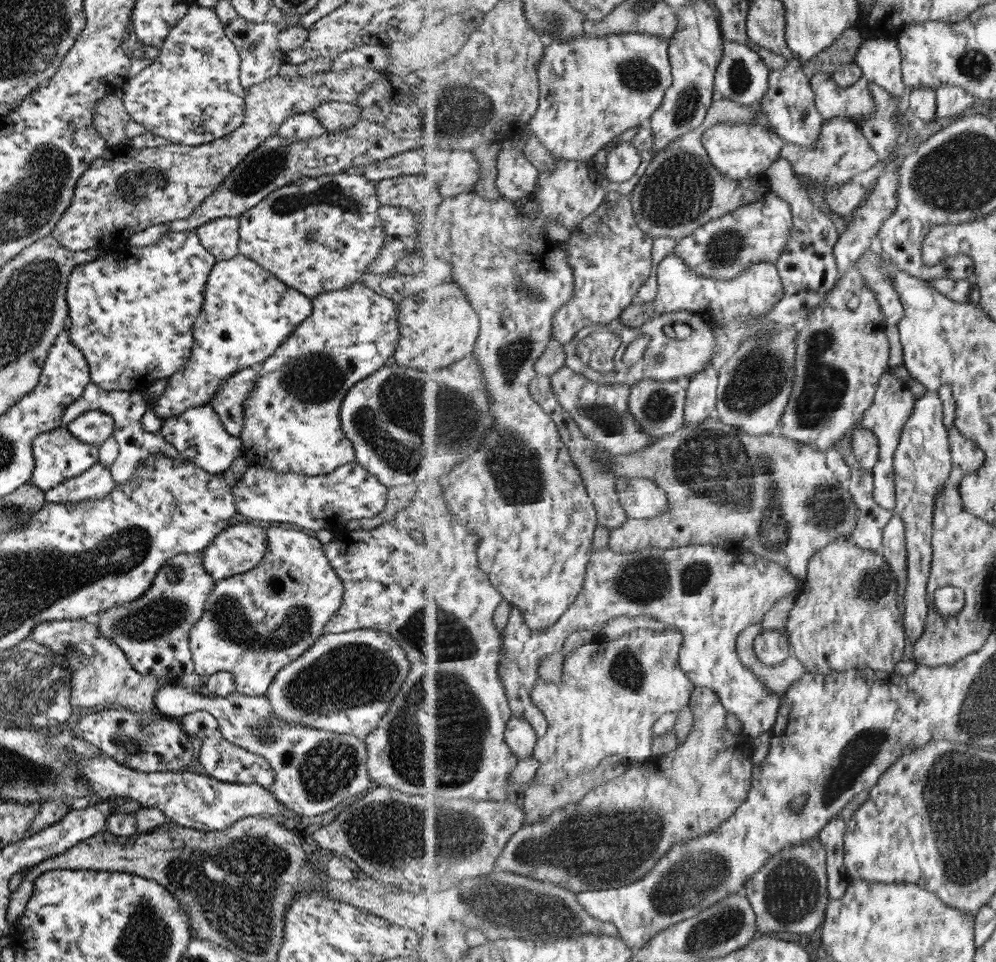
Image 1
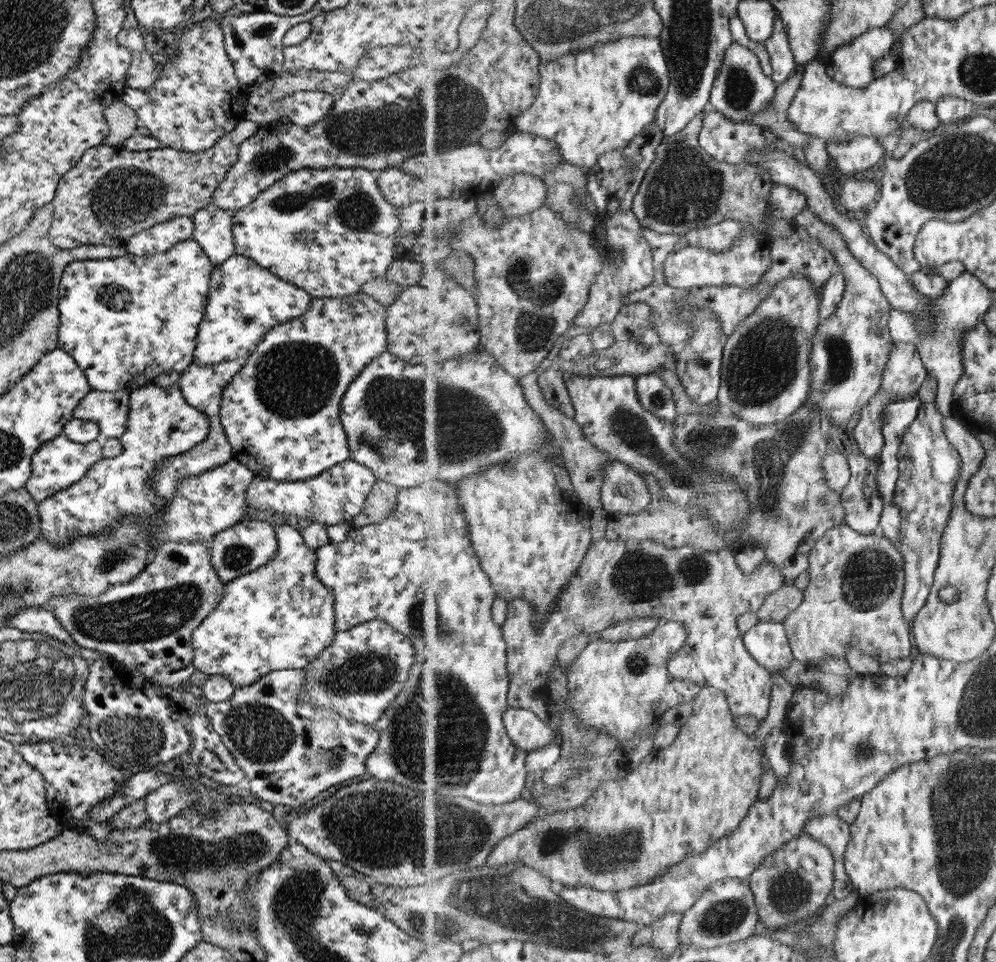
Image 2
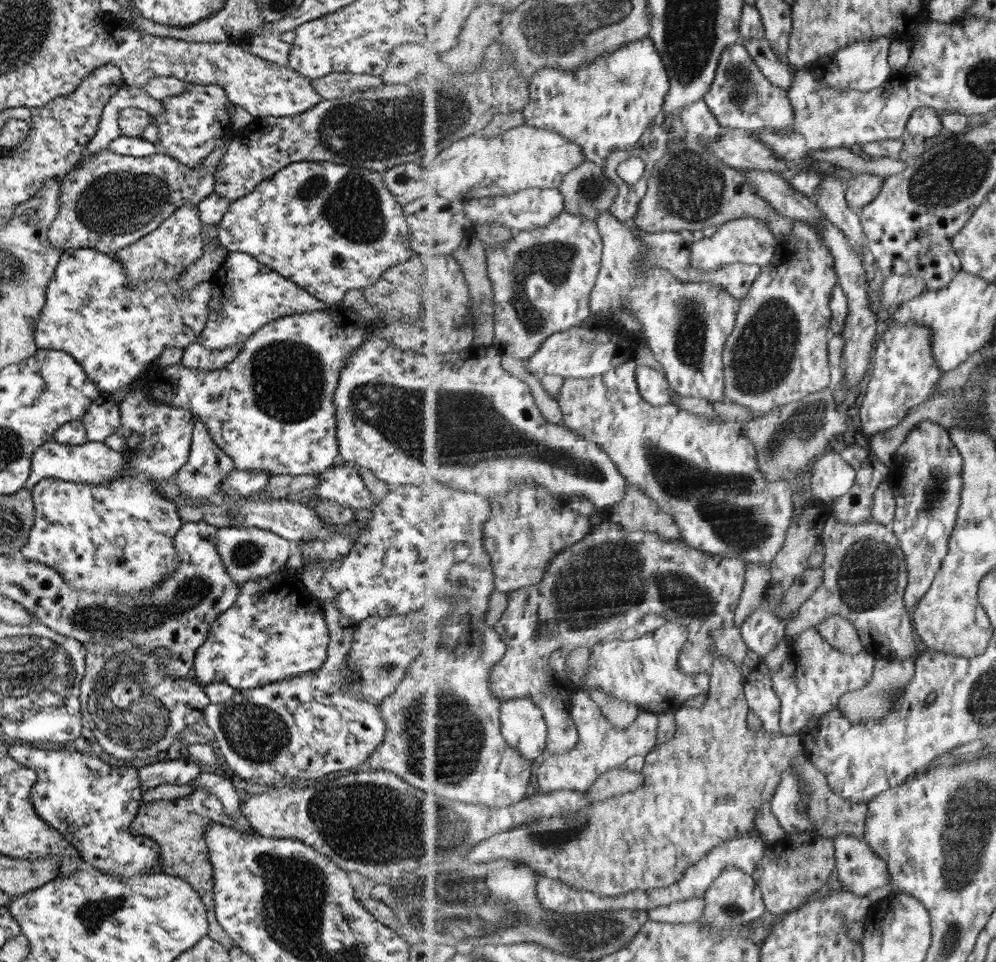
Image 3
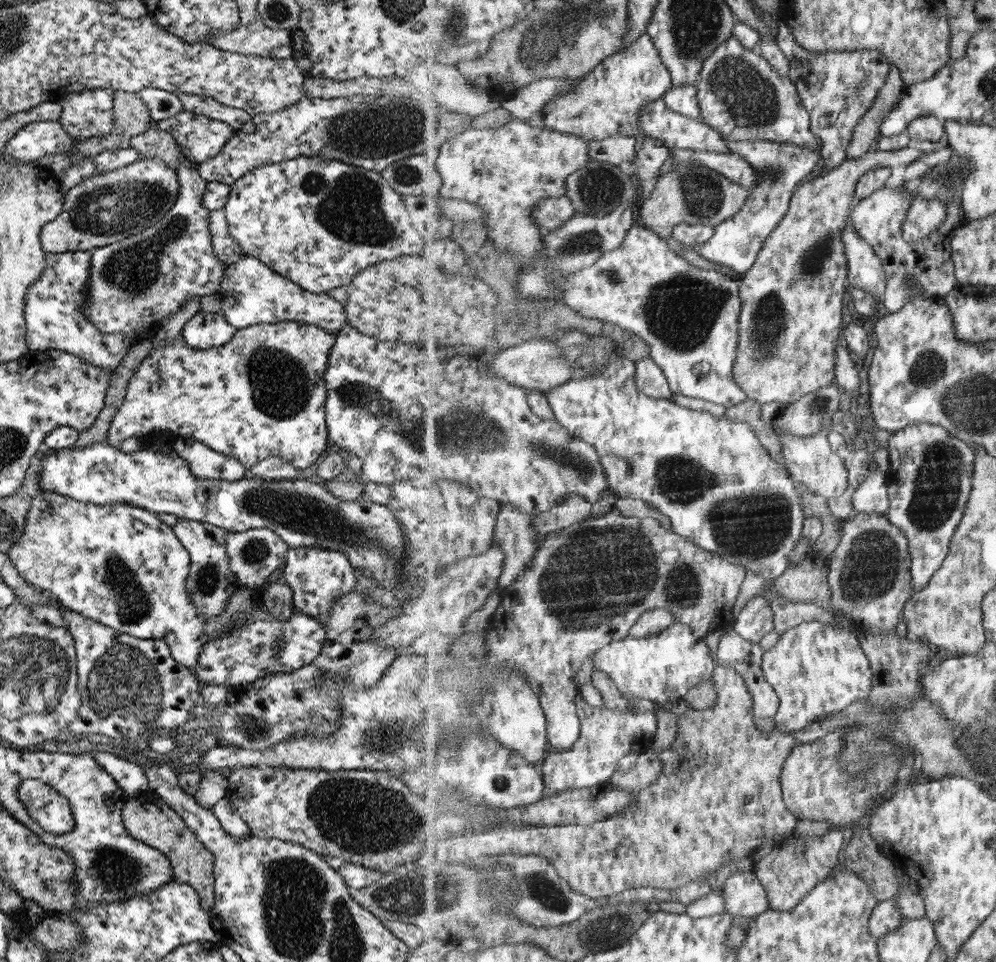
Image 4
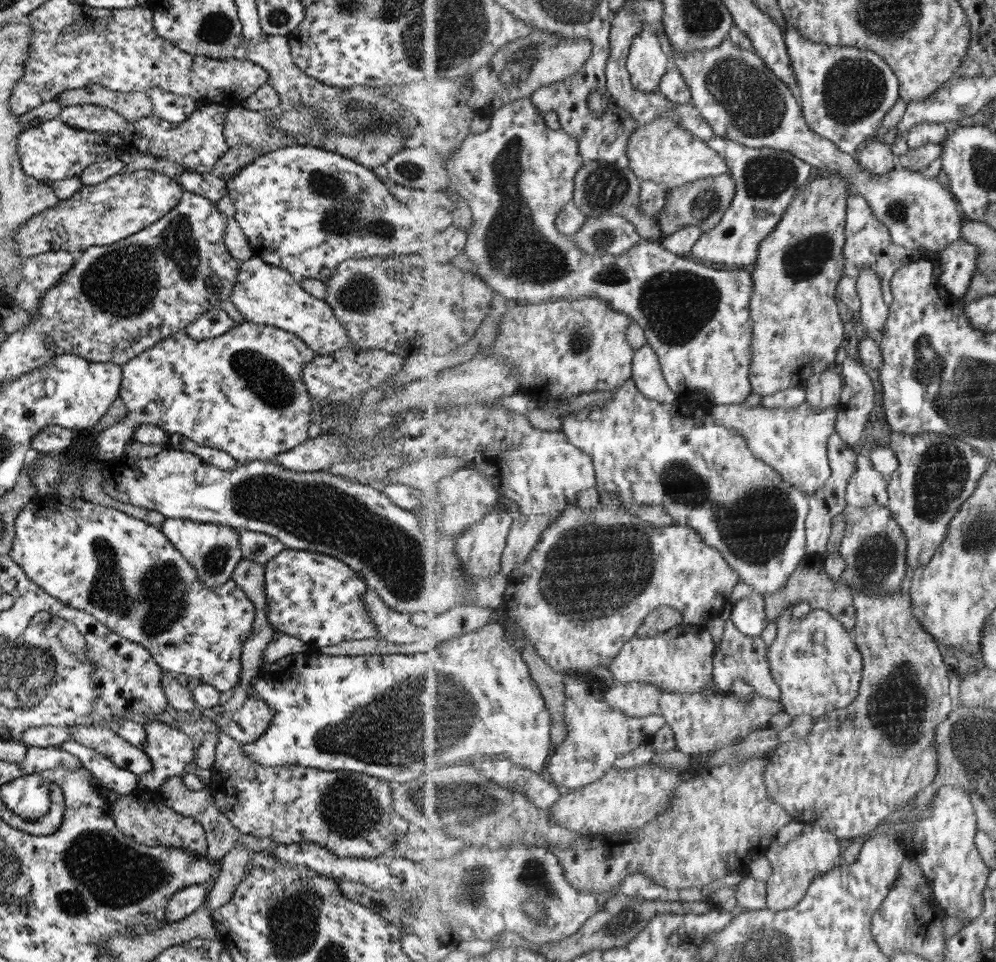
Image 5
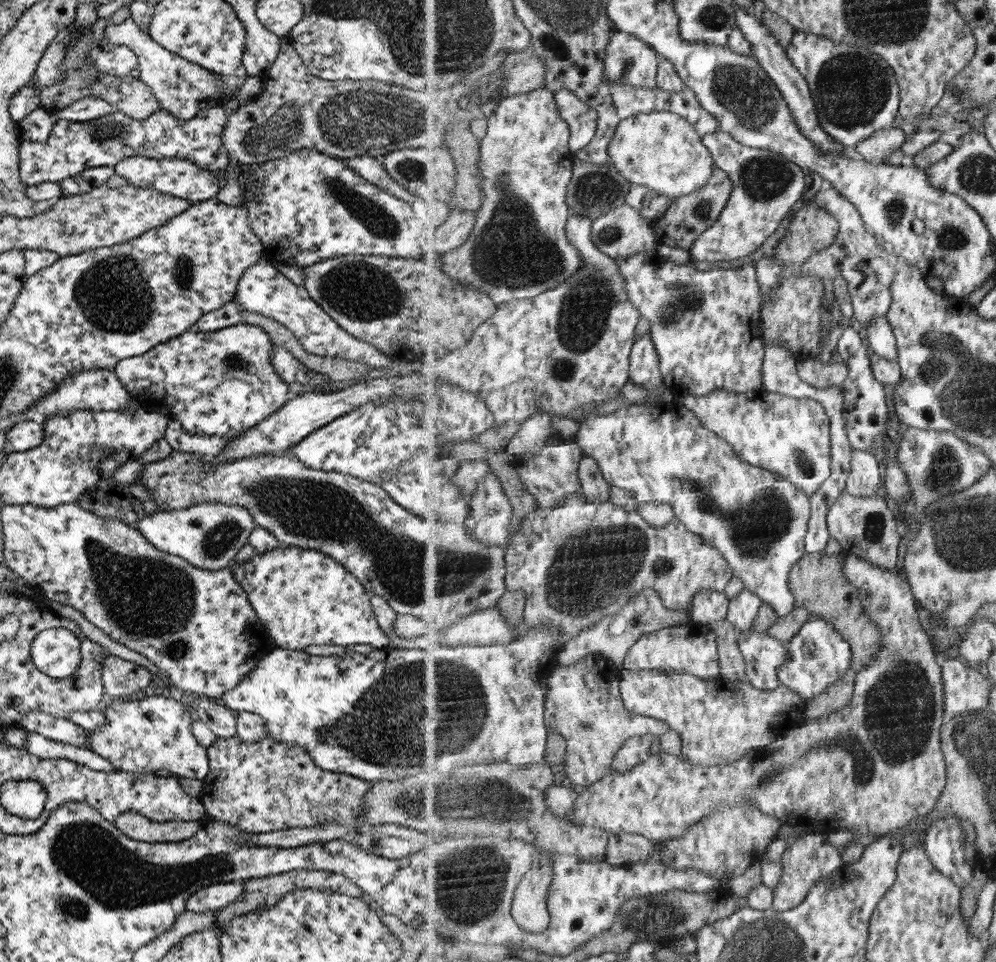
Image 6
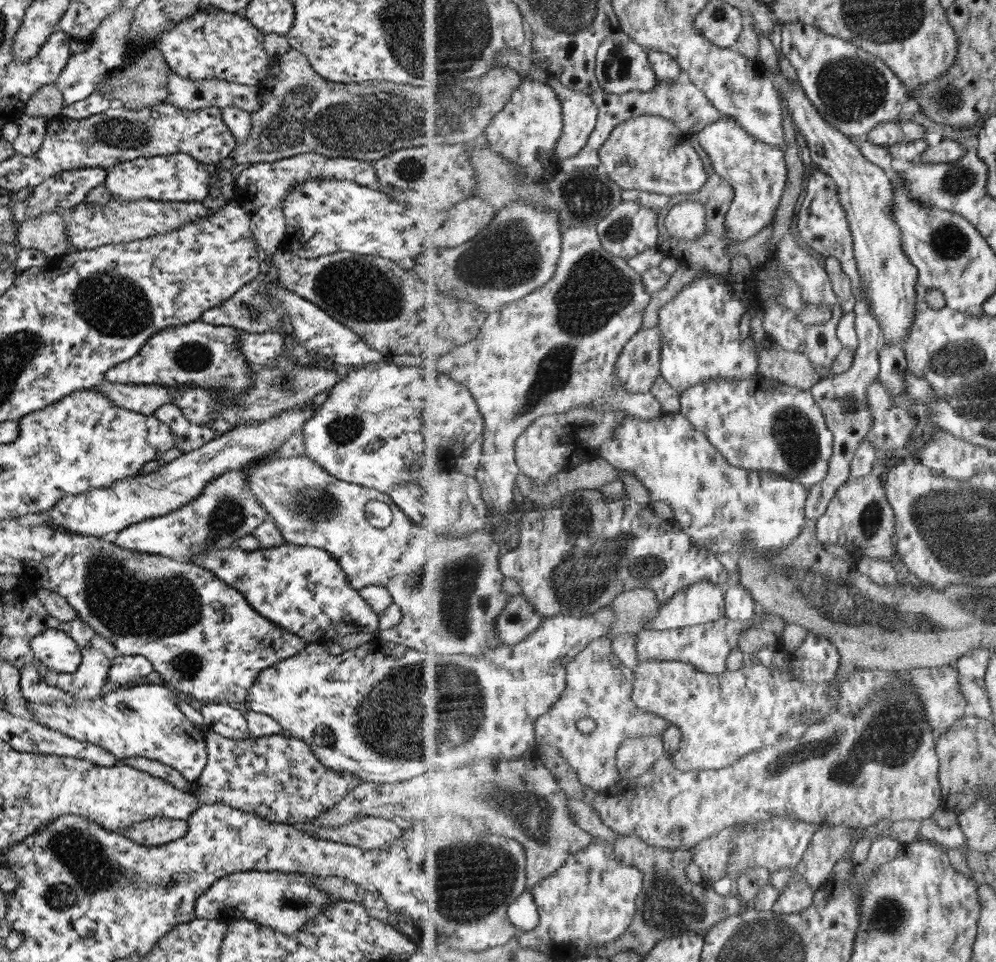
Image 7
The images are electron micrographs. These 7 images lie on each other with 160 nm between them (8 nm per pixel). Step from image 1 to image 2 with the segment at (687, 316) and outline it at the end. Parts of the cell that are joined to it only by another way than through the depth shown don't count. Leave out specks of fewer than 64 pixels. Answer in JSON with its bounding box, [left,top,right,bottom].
[549,302,676,378]

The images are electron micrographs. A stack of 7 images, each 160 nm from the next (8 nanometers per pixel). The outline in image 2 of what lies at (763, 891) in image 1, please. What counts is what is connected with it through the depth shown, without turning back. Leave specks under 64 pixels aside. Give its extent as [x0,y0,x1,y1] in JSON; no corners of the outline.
[750,834,836,930]

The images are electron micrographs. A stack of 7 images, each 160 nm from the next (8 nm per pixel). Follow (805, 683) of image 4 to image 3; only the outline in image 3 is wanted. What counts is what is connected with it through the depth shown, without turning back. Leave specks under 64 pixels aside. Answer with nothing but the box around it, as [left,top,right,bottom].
[772,627,877,736]

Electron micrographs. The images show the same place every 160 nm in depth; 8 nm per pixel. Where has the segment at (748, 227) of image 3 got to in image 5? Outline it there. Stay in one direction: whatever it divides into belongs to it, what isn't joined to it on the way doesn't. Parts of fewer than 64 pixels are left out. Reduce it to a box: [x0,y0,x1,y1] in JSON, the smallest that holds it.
[691,135,812,266]

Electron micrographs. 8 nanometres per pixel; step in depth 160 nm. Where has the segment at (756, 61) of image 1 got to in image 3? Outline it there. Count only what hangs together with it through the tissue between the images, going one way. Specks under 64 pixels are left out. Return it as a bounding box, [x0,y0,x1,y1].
[703,43,796,136]

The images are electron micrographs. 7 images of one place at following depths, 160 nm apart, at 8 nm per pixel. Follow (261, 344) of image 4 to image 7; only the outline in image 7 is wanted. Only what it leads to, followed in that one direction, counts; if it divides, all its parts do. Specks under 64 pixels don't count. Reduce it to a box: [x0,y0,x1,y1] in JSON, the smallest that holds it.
[104,320,252,403]

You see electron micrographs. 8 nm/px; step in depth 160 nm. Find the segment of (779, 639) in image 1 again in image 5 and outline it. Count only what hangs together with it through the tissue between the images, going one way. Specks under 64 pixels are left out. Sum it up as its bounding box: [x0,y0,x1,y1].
[730,592,770,636]

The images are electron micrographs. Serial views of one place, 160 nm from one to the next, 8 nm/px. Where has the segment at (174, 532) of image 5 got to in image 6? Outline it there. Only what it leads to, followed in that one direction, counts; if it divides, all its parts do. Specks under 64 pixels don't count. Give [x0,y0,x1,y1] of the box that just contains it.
[137,502,256,570]

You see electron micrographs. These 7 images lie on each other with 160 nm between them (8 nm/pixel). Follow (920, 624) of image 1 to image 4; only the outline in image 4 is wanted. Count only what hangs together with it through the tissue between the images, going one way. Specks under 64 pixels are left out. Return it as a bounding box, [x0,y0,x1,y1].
[886,423,975,592]

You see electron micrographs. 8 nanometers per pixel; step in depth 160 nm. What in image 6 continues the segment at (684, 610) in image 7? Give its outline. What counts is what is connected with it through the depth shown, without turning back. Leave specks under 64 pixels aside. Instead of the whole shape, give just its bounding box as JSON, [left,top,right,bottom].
[689,591,730,623]

